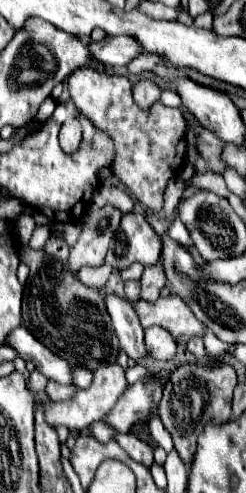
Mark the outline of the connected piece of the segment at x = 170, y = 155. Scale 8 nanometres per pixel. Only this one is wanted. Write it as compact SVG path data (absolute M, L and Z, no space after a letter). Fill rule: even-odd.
M76 69L70 73L68 77L68 95L74 101L74 105L92 121L96 123L96 129L102 129L104 133L108 133L108 137L114 143L114 161L112 161L112 171L114 177L118 179L118 183L122 183L124 187L128 187L132 191L132 195L146 207L160 211L162 203L164 203L164 189L166 183L178 175L180 171L180 157L186 157L186 121L182 117L182 113L178 109L166 107L160 101L154 103L150 109L142 111L134 99L132 99L132 89L130 89L130 81L122 75L108 75L96 69Z

